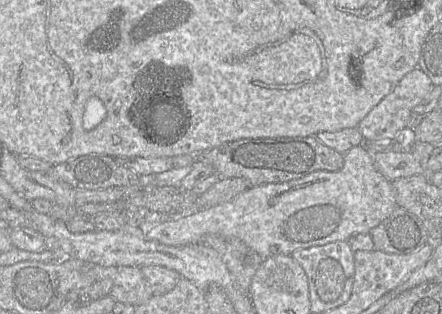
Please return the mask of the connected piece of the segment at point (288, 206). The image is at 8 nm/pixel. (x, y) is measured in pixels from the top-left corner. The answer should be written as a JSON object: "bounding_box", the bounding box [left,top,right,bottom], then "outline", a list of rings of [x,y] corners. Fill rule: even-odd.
{"bounding_box":[148,144,398,261],"outline":[[[361,144],[343,154],[343,167],[336,172],[318,170],[284,183],[269,183],[246,190],[233,199],[207,209],[184,213],[148,226],[149,239],[170,246],[203,243],[206,235],[235,237],[256,251],[263,261],[275,255],[291,255],[295,250],[347,241],[352,235],[369,233],[398,207],[392,182],[375,167],[374,156]]]}

